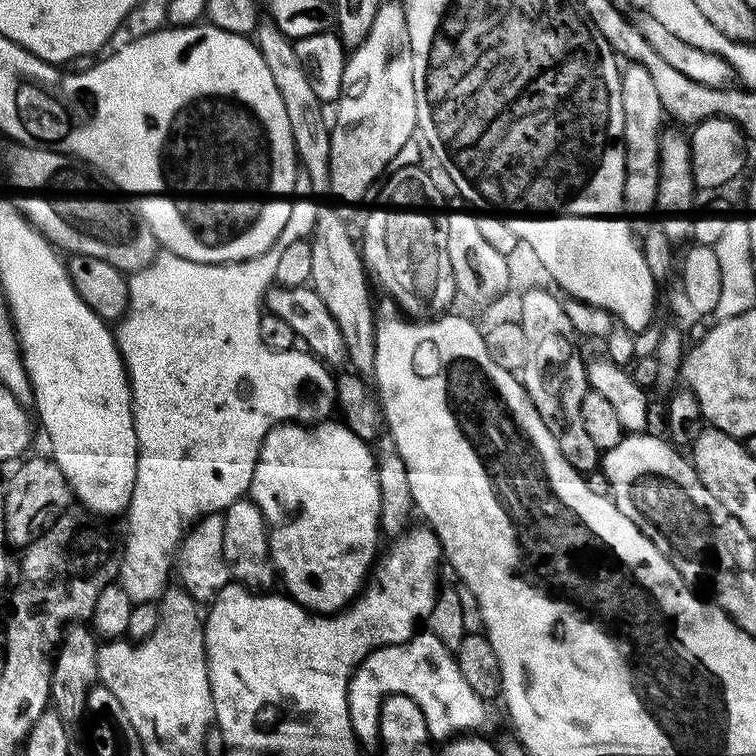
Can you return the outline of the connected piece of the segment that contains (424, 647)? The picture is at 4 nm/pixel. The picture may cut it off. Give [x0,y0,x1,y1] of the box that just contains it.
[347,630,488,751]

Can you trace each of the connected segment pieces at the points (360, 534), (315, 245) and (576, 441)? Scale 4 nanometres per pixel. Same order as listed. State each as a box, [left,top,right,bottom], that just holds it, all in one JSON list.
[[250,422,382,614],[309,204,376,376],[520,287,602,474]]

